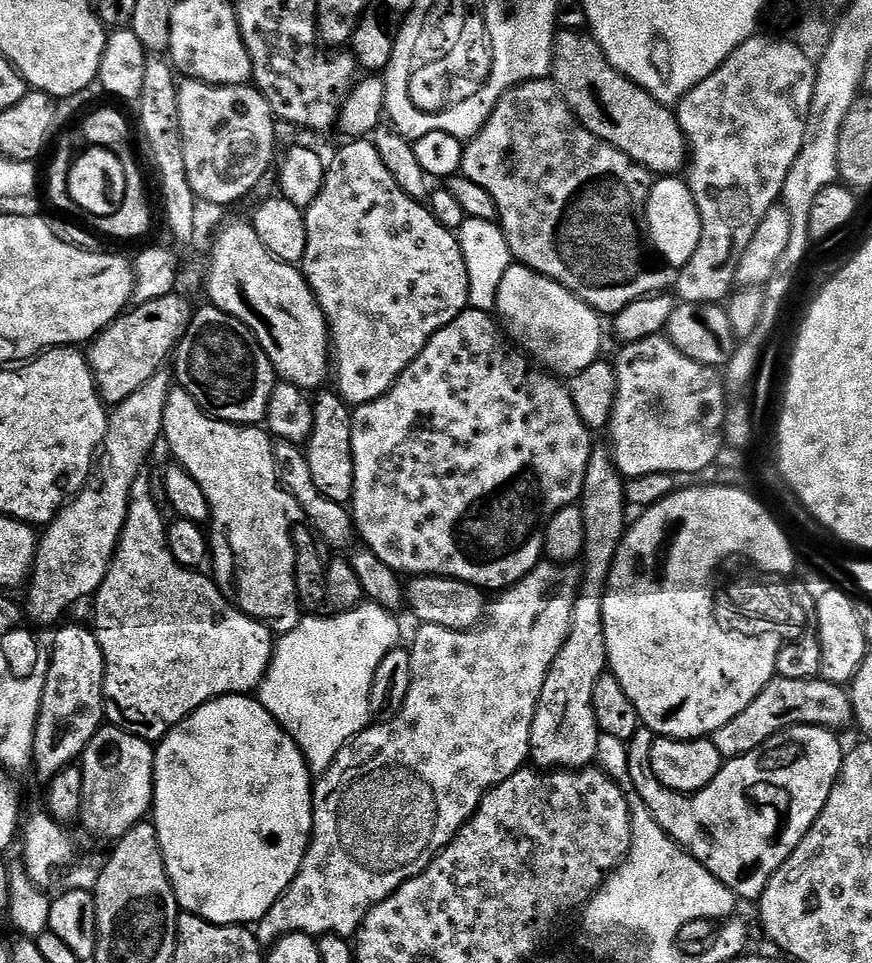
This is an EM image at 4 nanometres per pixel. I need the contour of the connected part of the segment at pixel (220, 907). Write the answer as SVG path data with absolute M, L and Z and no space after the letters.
M245 694L243 696L218 696L216 699L206 702L200 708L195 708L193 712L186 717L182 722L174 725L170 731L164 736L164 739L155 745L154 751L156 753L156 761L154 762L154 778L152 779L152 799L154 801L154 823L156 826L156 833L158 834L158 842L160 843L160 853L164 859L166 866L166 874L170 878L172 888L176 891L176 902L180 905L185 913L200 916L204 920L208 920L212 924L238 924L241 926L255 925L265 914L269 912L274 906L274 902L278 902L278 898L283 896L288 888L294 882L294 878L298 874L298 870L302 866L302 858L308 849L308 843L312 841L312 794L314 791L314 777L308 771L308 764L304 761L303 754L300 753L300 747L297 746L290 738L290 734L284 731L284 727L280 725L272 717L267 710L264 709L263 704L259 699L253 698L251 695Z

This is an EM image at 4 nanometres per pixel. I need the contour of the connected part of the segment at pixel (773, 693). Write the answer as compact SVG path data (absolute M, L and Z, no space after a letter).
M775 675L772 680L742 710L742 714L734 714L726 726L722 726L717 732L713 732L710 739L712 745L718 750L718 754L725 761L738 758L742 754L750 754L750 750L758 750L762 742L774 738L787 728L794 726L818 726L819 728L831 728L840 730L850 720L850 692L847 687L839 684L831 684L822 678L786 678L782 675Z

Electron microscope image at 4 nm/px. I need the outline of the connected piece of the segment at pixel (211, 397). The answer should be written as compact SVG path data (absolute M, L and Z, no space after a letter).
M207 306L208 308L197 307L192 314L192 321L186 330L186 334L181 338L179 346L174 353L174 364L176 360L176 381L175 383L181 388L185 388L191 396L199 402L201 408L205 412L213 415L218 420L225 420L227 424L243 424L245 426L260 426L265 423L268 415L268 403L270 402L270 394L272 388L278 383L278 373L273 368L270 358L262 350L262 346L254 338L254 334L242 322L238 322L238 318L234 318L230 314L226 314L222 309L215 306Z

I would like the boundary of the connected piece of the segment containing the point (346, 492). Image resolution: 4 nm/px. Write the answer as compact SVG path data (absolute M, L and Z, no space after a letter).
M335 391L314 396L314 428L306 442L310 475L318 490L334 502L351 505L354 494L354 454L352 453L352 412Z

